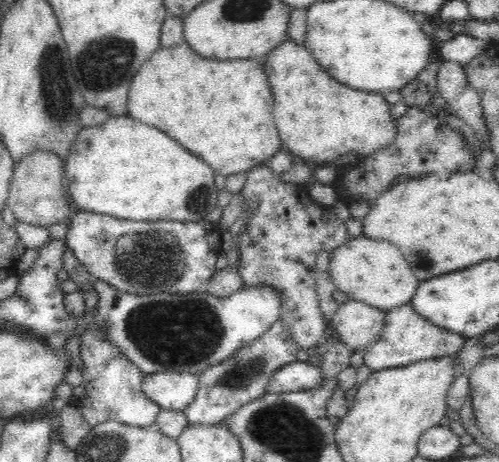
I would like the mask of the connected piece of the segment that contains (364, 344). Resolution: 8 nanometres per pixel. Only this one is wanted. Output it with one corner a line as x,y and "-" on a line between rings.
356,300
340,304
331,327
350,351
367,348
385,323
385,312

